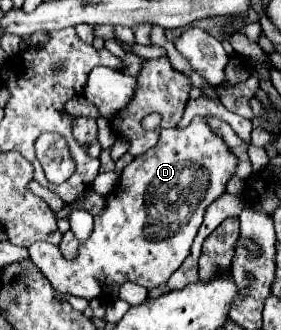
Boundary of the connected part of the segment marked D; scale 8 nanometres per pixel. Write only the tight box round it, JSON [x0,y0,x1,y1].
[29,116,239,300]

